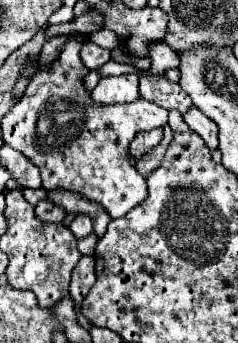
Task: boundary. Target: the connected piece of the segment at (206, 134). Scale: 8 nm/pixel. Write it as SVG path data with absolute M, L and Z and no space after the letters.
M193 105L185 115L183 115L183 121L189 125L189 129L193 129L197 135L203 137L203 141L207 143L209 149L215 149L217 147L217 123L211 121L207 115L199 113L199 109Z

